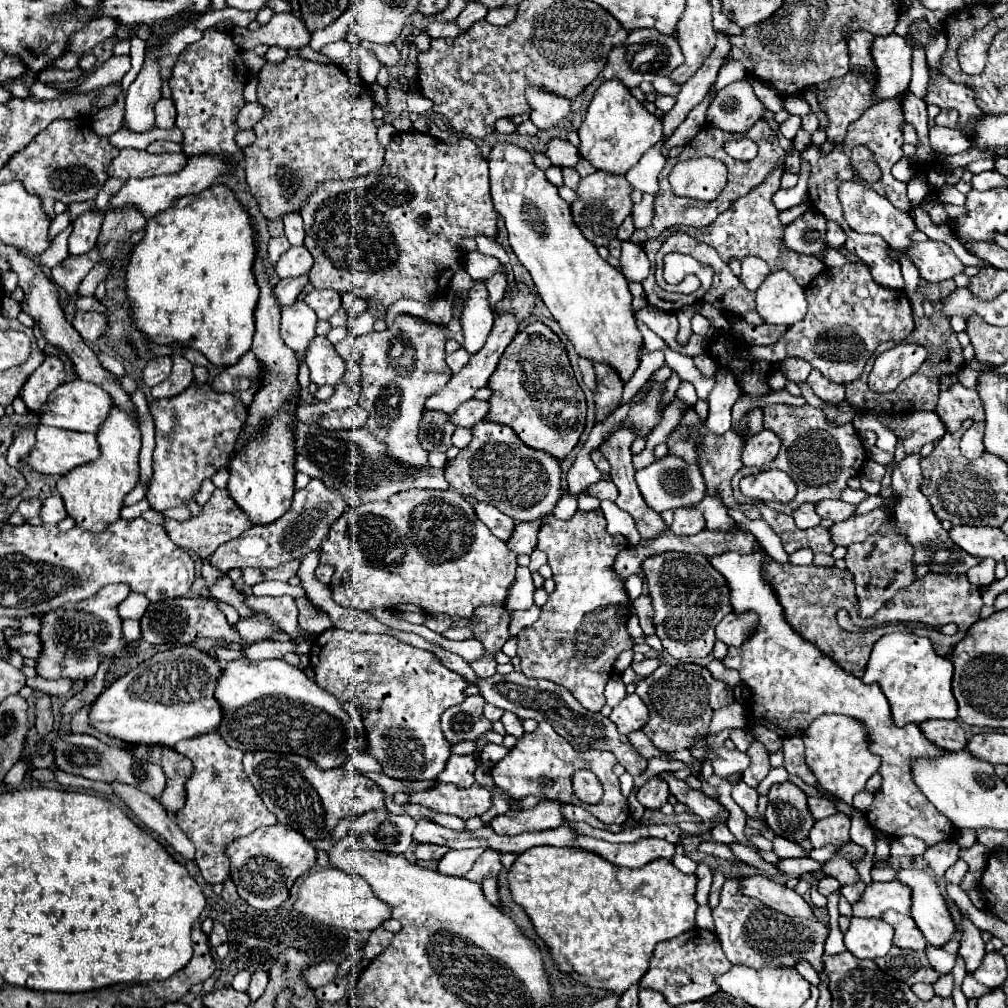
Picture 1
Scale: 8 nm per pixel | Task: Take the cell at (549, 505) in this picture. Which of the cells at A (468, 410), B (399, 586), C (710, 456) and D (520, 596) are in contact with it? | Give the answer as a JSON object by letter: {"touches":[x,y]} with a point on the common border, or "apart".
{"A":{"touches":[477,421]},"B":{"touches":[463,494]},"C":"apart","D":"apart"}

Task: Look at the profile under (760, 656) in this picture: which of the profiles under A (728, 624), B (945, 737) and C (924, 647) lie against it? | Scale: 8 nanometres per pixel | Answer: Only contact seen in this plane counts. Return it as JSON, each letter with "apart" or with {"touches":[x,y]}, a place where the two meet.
{"A":{"touches":[749,631]},"B":{"touches":[932,741]},"C":{"touches":[888,703]}}

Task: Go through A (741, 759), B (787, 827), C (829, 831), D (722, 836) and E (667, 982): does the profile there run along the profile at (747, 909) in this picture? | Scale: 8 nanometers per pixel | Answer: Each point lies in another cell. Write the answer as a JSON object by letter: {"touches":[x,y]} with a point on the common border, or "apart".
{"A":"apart","B":"apart","C":"apart","D":"apart","E":{"touches":[722,948]}}

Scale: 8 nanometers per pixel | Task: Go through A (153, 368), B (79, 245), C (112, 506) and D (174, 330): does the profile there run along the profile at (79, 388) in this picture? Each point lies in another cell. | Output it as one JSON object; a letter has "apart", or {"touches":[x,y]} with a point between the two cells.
{"A":"apart","B":"apart","C":{"touches":[106,420]},"D":"apart"}

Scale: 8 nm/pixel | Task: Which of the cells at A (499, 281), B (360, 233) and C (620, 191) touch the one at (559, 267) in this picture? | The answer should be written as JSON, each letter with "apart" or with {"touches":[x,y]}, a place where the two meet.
{"A":"apart","B":{"touches":[489,189]},"C":{"touches":[580,228]}}

